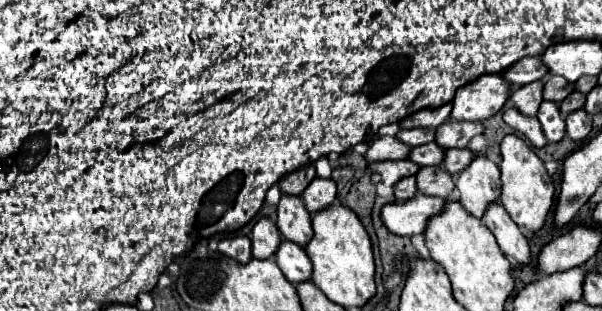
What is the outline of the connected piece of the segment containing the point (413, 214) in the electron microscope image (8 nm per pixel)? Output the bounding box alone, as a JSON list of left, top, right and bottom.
[382,194,444,236]

